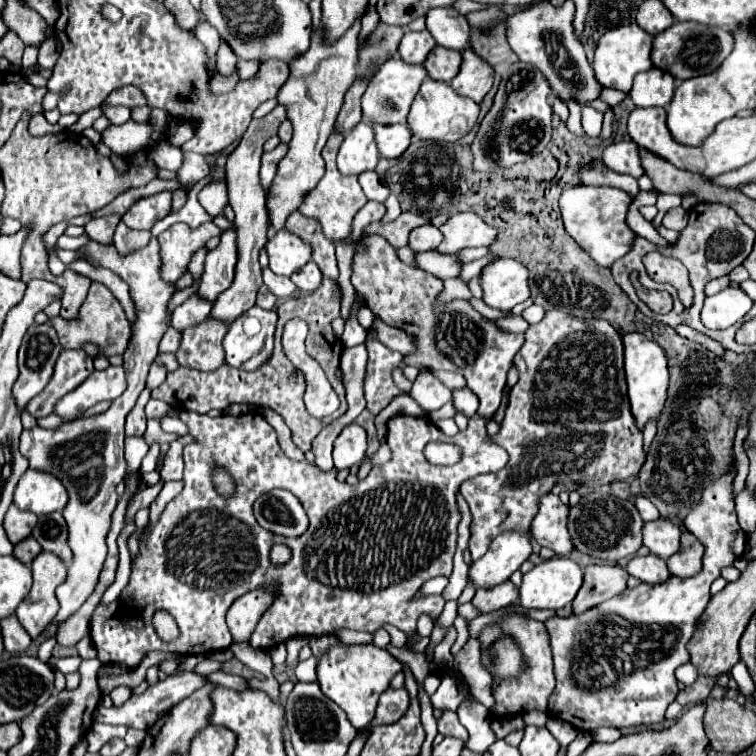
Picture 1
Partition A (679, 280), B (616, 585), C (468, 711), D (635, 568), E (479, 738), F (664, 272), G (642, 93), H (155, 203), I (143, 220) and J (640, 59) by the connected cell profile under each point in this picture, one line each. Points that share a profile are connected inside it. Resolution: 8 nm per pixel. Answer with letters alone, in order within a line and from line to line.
A F
B
C E
D
G
H I
J

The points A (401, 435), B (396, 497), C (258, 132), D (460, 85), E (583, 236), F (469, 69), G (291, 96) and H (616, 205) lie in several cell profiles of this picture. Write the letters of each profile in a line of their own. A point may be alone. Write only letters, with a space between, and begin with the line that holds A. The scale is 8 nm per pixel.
A B
C
D F
E H
G

